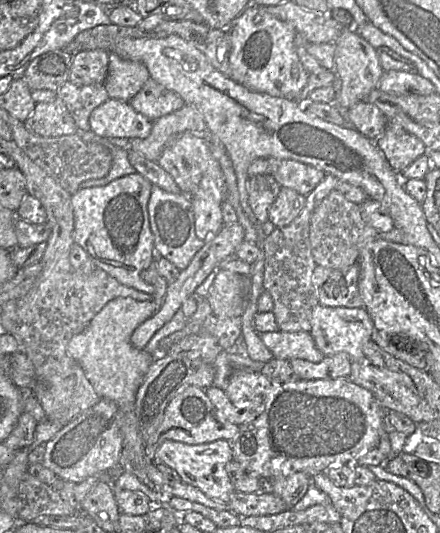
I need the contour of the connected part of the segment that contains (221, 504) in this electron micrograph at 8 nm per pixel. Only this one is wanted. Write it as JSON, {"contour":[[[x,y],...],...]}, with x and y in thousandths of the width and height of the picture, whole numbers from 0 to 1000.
{"contour":[[[266,557],[248,565],[182,625],[168,629],[150,645],[152,664],[186,690],[218,739],[227,747],[259,752],[280,771],[277,842],[293,844],[330,882],[339,899],[370,927],[402,931],[464,946],[493,957],[518,957],[509,940],[475,934],[455,917],[414,901],[391,902],[375,897],[357,880],[350,865],[330,856],[332,829],[320,818],[314,788],[305,775],[311,732],[350,677],[350,666],[330,655],[311,655],[298,644],[302,621],[359,582],[348,565],[314,565],[298,557]]]}

